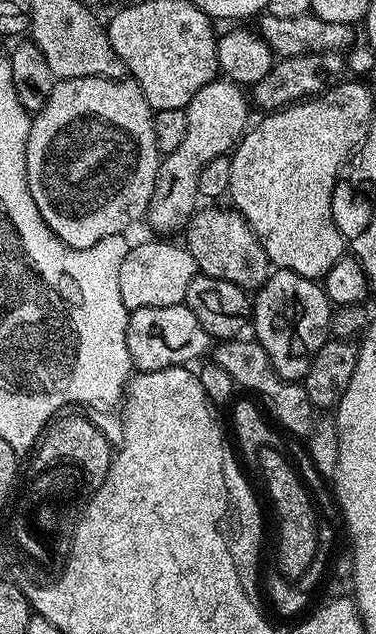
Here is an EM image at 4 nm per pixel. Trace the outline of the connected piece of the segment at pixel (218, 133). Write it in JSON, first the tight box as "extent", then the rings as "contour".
{"extent":[145,80,251,236],"contour":[[[215,80],[200,88],[196,96],[186,105],[186,115],[188,116],[188,133],[184,135],[184,140],[180,143],[180,148],[176,152],[165,155],[158,163],[158,179],[152,192],[150,206],[146,209],[145,221],[150,222],[150,226],[158,236],[174,236],[174,233],[185,231],[189,221],[194,217],[200,206],[198,197],[198,173],[208,164],[208,160],[229,155],[234,147],[242,140],[242,135],[246,133],[251,125],[250,118],[251,103],[248,101],[248,94],[237,82],[229,80]]]}

